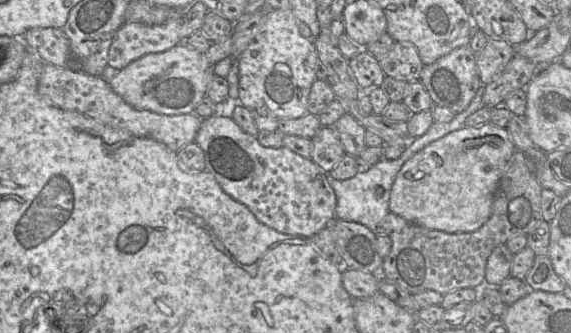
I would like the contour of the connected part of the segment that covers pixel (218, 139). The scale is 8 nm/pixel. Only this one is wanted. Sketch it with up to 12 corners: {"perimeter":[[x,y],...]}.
{"perimeter":[[203,118],[205,170],[264,225],[311,238],[328,175],[232,118]]}

